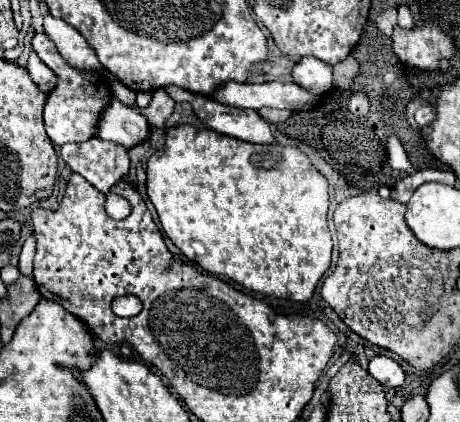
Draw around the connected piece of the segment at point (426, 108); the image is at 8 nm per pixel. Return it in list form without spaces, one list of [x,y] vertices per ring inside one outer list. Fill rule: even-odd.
[[[424,104],[424,106],[420,106],[418,110],[416,110],[416,114],[414,114],[414,120],[416,120],[416,124],[418,126],[428,126],[428,124],[432,124],[436,118],[436,110],[434,110],[434,106],[432,104]]]

